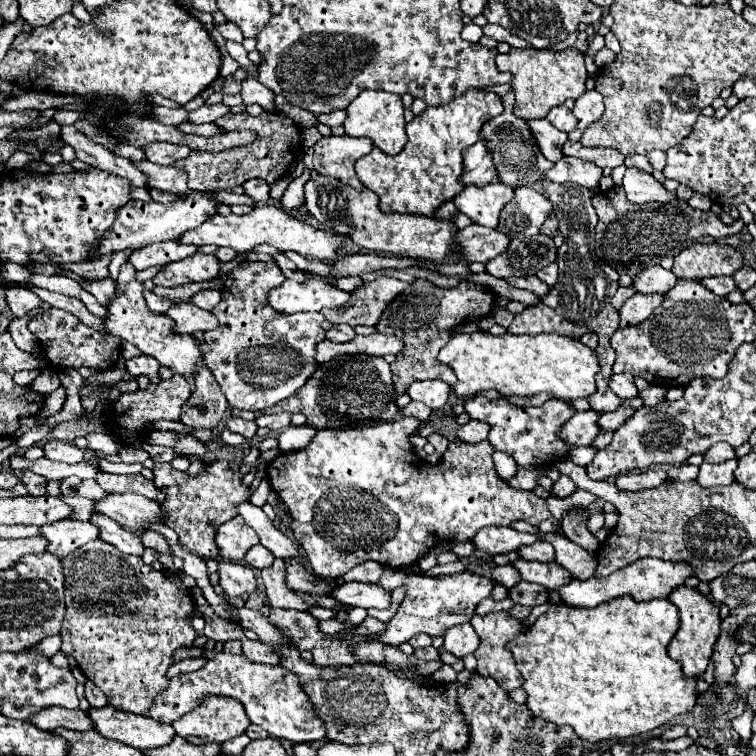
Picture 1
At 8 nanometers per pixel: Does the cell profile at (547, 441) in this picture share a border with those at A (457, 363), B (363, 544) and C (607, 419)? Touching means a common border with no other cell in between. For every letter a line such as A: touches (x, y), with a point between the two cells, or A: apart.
A: touches (561, 398)
B: touches (492, 444)
C: apart

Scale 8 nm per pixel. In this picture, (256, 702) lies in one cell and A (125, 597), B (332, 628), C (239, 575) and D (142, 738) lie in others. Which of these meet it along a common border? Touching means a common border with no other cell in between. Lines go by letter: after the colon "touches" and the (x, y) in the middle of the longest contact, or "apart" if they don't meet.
A: touches (158, 695)
B: apart
C: apart
D: touches (158, 721)

